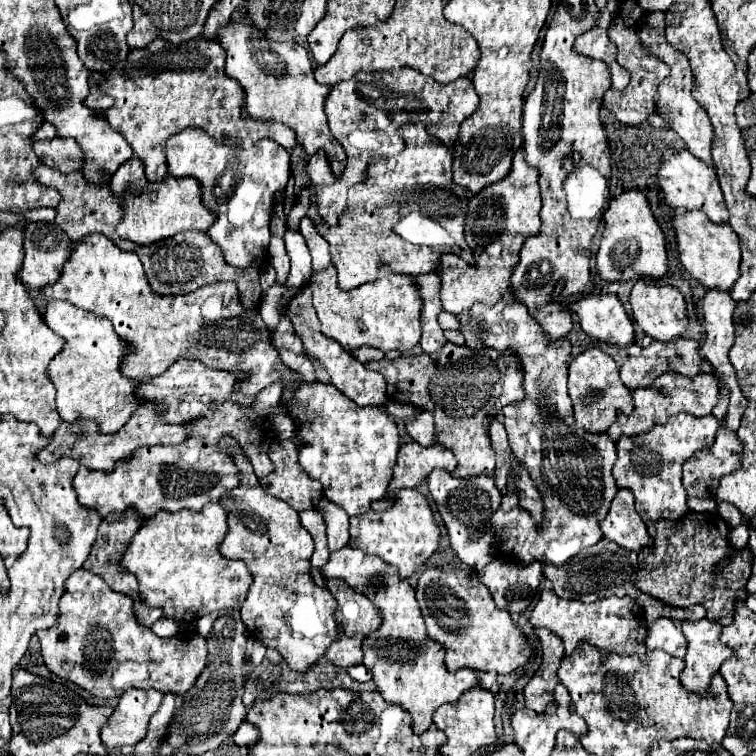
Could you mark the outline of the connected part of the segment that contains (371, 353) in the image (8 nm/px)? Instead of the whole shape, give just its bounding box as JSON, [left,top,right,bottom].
[351,347,385,363]

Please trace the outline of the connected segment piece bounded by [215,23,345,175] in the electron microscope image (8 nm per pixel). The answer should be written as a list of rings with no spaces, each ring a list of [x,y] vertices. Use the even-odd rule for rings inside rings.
[[[227,23],[219,27],[215,39],[227,51],[225,73],[245,89],[245,111],[251,117],[271,119],[291,127],[297,133],[297,143],[303,145],[309,155],[325,149],[335,175],[341,175],[345,167],[345,149],[331,137],[323,111],[329,86],[315,81],[309,53],[295,41],[271,41],[259,27],[249,23]]]

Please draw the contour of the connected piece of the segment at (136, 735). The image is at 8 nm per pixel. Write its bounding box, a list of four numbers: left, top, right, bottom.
[101,689,163,749]

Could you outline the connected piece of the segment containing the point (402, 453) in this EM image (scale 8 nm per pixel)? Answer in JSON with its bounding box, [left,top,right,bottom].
[389,443,457,493]

